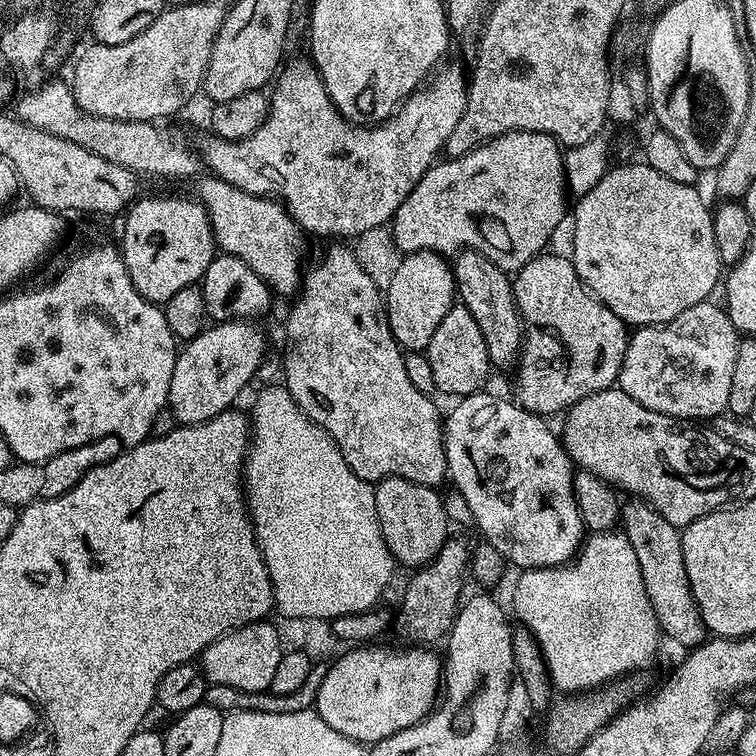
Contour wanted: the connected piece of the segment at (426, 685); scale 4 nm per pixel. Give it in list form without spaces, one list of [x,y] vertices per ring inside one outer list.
[[[352,646],[345,656],[328,664],[328,673],[318,689],[314,710],[330,726],[346,738],[358,741],[359,744],[371,746],[406,726],[414,726],[432,711],[442,688],[442,660],[432,653],[428,646],[404,646],[399,652],[396,648],[376,648],[380,646]]]

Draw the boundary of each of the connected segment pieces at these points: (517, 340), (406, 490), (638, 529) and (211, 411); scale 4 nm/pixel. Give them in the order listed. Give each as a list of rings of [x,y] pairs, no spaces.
[[[472,248],[455,253],[451,265],[459,303],[464,304],[466,310],[470,310],[474,322],[478,322],[478,330],[482,330],[482,338],[486,338],[489,365],[493,369],[511,369],[520,359],[520,346],[524,342],[526,325],[516,308],[509,273],[503,272],[498,265],[490,262],[490,258]]]
[[[387,476],[375,485],[376,513],[386,546],[397,565],[423,566],[432,561],[450,538],[448,512],[435,487],[410,482],[401,476]]]
[[[632,498],[622,508],[622,531],[634,546],[634,555],[642,570],[646,593],[657,614],[661,633],[672,640],[677,640],[684,650],[691,650],[706,639],[706,629],[702,614],[692,597],[690,582],[686,578],[686,566],[682,558],[681,529],[674,527],[658,510],[651,508],[639,498]]]
[[[235,318],[216,322],[179,349],[166,405],[177,425],[204,424],[235,405],[232,403],[264,360],[264,336],[254,325]]]

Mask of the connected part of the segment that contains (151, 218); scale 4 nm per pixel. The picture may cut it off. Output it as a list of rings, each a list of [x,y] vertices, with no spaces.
[[[148,196],[137,199],[123,213],[124,233],[118,239],[120,257],[124,260],[126,270],[130,274],[130,282],[134,282],[134,290],[142,294],[152,304],[163,306],[167,300],[174,298],[178,290],[191,288],[203,281],[204,271],[210,266],[212,257],[217,255],[216,239],[212,237],[212,223],[208,211],[199,199],[183,200],[180,196]]]

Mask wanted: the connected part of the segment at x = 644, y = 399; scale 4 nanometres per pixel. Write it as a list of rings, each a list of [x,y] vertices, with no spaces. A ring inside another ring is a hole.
[[[705,302],[682,310],[678,318],[665,324],[646,324],[629,335],[626,358],[622,362],[618,387],[634,402],[658,414],[675,416],[681,422],[708,422],[727,409],[730,382],[734,382],[734,364],[738,359],[741,337],[730,322],[727,311],[719,303]]]

